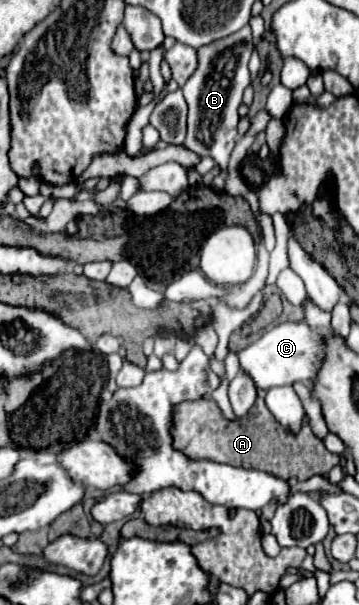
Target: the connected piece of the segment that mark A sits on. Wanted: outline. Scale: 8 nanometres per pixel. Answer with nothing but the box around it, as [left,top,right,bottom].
[173,399,341,481]

